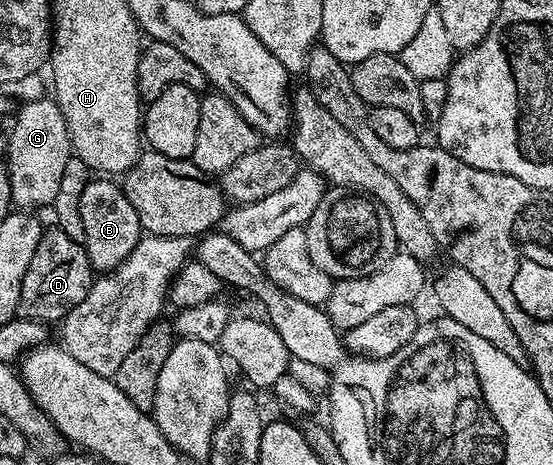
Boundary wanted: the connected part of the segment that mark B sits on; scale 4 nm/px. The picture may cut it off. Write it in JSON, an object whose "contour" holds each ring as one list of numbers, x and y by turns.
{"contour":[[92,178,86,190,82,190,82,243,88,252,88,261,100,274,113,272,130,254,130,250,138,246,142,235,138,210,130,206,130,198,126,198,123,187,112,180,115,179]]}

